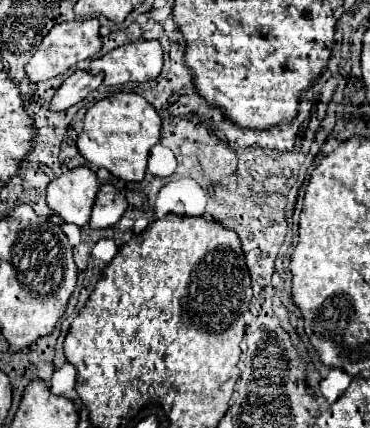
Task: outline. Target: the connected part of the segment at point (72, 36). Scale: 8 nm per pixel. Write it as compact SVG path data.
M85 19L85 21L67 21L55 25L31 57L31 61L25 65L27 77L33 83L47 81L51 77L57 77L65 73L69 67L73 67L77 61L93 59L101 51L101 35L99 35L99 19Z

